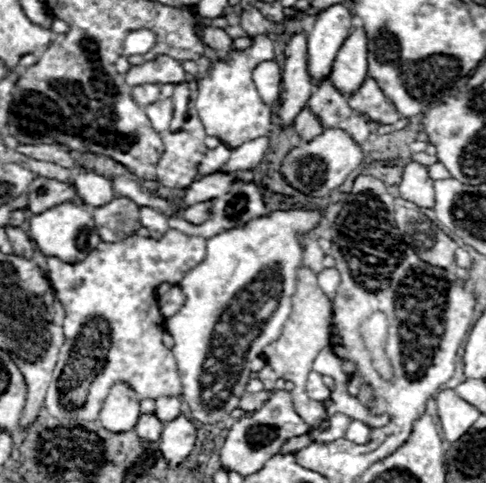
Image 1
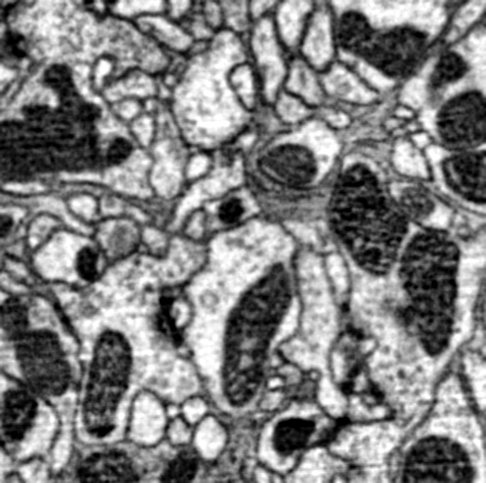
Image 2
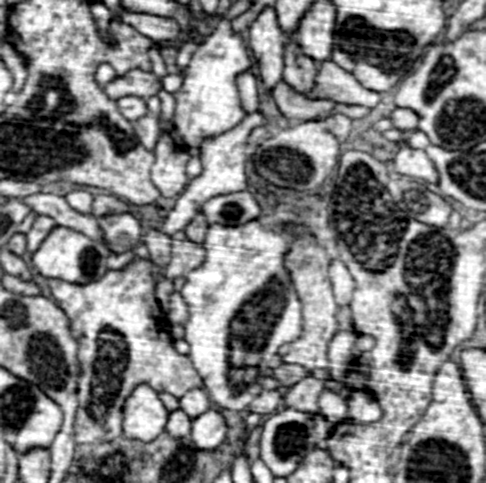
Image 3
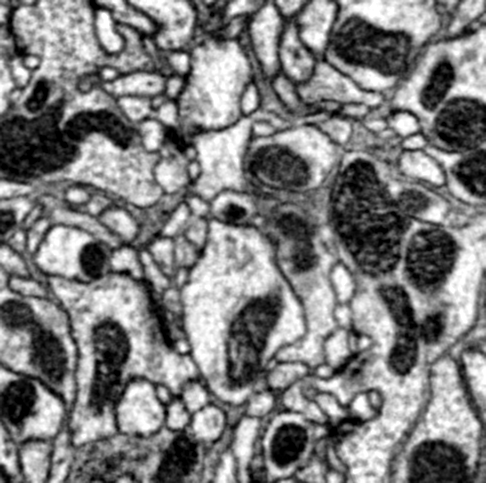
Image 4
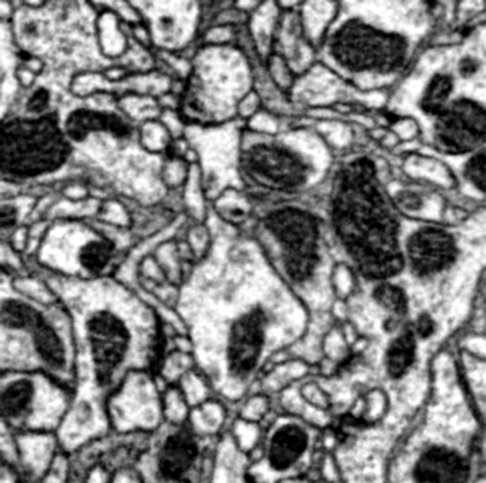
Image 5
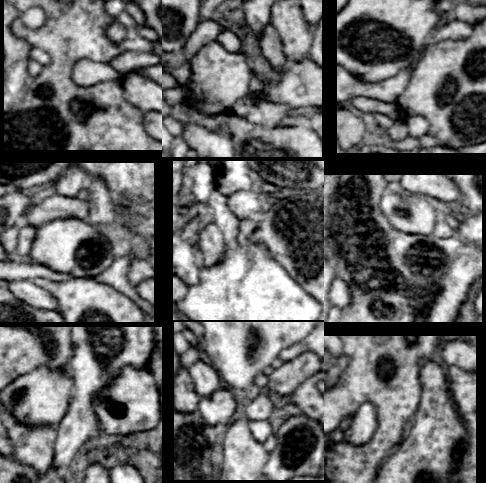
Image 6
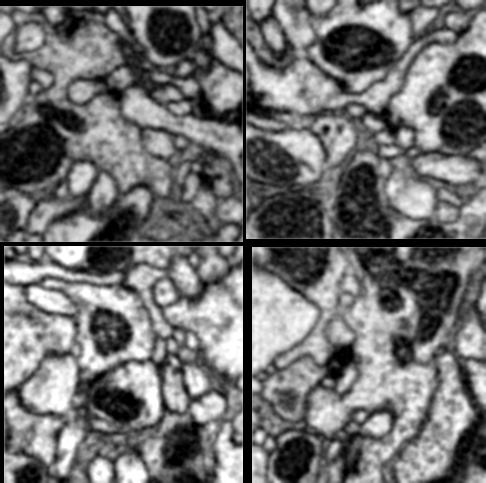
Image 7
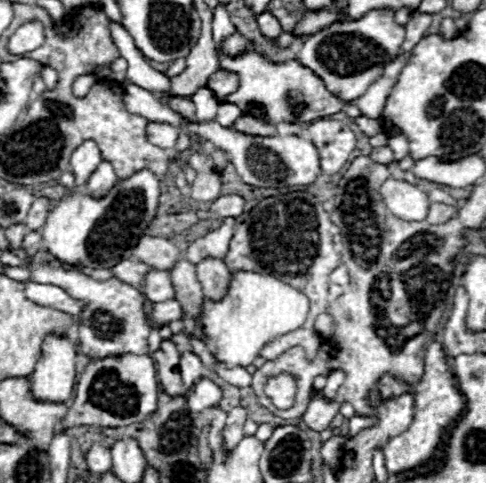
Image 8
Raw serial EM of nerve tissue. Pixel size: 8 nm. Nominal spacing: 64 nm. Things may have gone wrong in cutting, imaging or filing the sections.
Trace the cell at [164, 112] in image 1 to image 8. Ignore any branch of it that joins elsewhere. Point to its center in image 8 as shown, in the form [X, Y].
[164, 135]

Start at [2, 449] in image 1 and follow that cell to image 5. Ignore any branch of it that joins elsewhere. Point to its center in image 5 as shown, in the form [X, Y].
[37, 449]

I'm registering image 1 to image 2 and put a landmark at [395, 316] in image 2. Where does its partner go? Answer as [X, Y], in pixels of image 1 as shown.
[381, 340]

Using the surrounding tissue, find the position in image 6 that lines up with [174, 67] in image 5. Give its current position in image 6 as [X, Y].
[172, 62]

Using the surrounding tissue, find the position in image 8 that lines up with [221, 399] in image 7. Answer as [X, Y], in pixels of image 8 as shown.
[217, 395]

